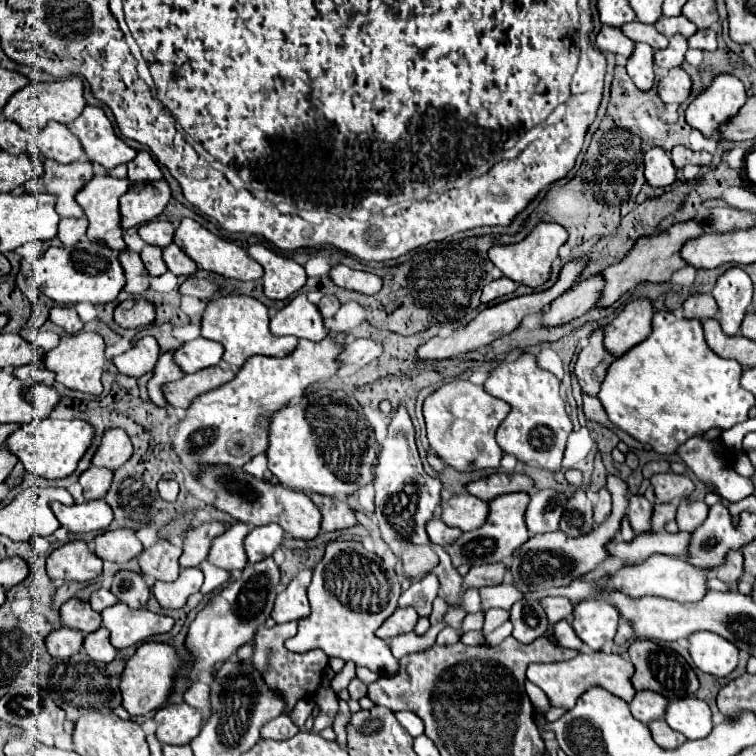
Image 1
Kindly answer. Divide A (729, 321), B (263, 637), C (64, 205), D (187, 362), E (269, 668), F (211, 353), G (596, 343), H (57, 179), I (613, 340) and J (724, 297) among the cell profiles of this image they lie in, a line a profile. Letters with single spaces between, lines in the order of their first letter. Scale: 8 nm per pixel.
A J
B E
C H
D F
G
I

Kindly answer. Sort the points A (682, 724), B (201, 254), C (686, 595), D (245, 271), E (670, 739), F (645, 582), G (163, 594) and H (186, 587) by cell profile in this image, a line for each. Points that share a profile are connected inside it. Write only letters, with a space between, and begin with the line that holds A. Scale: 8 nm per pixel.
A
B D
C F
E
G H

